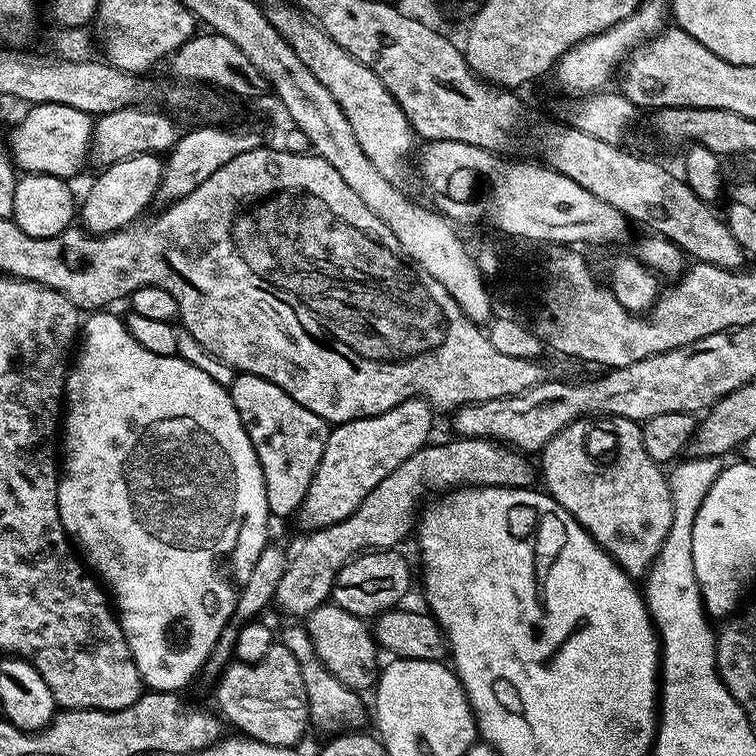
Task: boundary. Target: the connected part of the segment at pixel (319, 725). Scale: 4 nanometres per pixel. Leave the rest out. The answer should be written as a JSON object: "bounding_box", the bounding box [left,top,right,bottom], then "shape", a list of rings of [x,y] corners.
{"bounding_box":[278,622,370,734],"shape":[[[292,622],[289,628],[279,629],[278,640],[286,646],[286,650],[290,650],[290,654],[294,654],[294,658],[298,662],[298,670],[302,674],[302,686],[306,686],[306,702],[308,703],[308,719],[313,729],[317,728],[320,732],[328,732],[327,734],[347,734],[353,730],[363,729],[364,723],[369,723],[370,712],[364,709],[365,697],[361,693],[350,690],[346,686],[342,686],[342,682],[338,682],[338,678],[334,678],[334,674],[330,674],[330,670],[326,670],[326,662],[322,662],[322,658],[318,658],[318,650],[314,650],[314,642],[310,642],[310,634],[307,627],[300,622]]]}

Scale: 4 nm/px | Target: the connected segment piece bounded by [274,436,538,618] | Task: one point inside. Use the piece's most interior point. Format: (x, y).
(388, 514)

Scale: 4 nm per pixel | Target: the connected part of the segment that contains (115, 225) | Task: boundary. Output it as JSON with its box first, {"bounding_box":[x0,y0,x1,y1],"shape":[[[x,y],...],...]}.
{"bounding_box":[78,154,165,236],"shape":[[[138,154],[134,158],[126,158],[122,162],[114,162],[113,164],[107,165],[107,167],[105,167],[103,169],[103,171],[101,171],[104,173],[102,173],[101,176],[98,177],[97,180],[94,181],[93,184],[89,186],[88,193],[85,194],[84,200],[83,200],[83,196],[82,196],[82,203],[79,205],[79,208],[78,208],[79,223],[81,225],[83,225],[83,227],[85,229],[87,229],[87,231],[89,231],[95,235],[98,235],[98,236],[104,236],[105,233],[107,233],[107,232],[116,232],[120,228],[127,228],[127,227],[137,223],[137,221],[139,221],[141,219],[141,217],[143,217],[145,215],[145,213],[143,214],[143,212],[147,210],[148,203],[151,205],[153,203],[153,201],[155,201],[155,199],[156,199],[156,191],[158,190],[158,186],[162,182],[164,163],[165,163],[165,161],[163,159],[161,159],[161,157],[159,155]]]}

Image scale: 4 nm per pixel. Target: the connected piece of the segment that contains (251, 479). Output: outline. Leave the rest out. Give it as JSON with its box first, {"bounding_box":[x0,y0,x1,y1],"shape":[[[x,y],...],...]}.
{"bounding_box":[56,310,270,693],"shape":[[[97,310],[83,321],[82,339],[78,348],[84,353],[75,357],[68,378],[64,381],[66,411],[62,416],[62,471],[58,476],[56,490],[60,521],[73,545],[85,552],[83,555],[86,557],[87,567],[99,577],[103,587],[110,593],[111,603],[118,613],[124,637],[130,646],[130,654],[145,685],[154,692],[179,693],[184,690],[180,688],[186,687],[195,676],[201,675],[210,650],[214,650],[214,642],[218,642],[224,625],[232,619],[236,599],[240,597],[240,587],[244,585],[246,578],[250,578],[250,570],[254,570],[258,554],[262,554],[262,550],[270,543],[270,513],[266,506],[262,466],[242,426],[242,418],[238,418],[231,391],[225,385],[214,382],[210,374],[202,374],[198,366],[181,360],[177,355],[150,354],[146,346],[138,346],[127,323],[123,319],[119,320],[112,310]]]}

